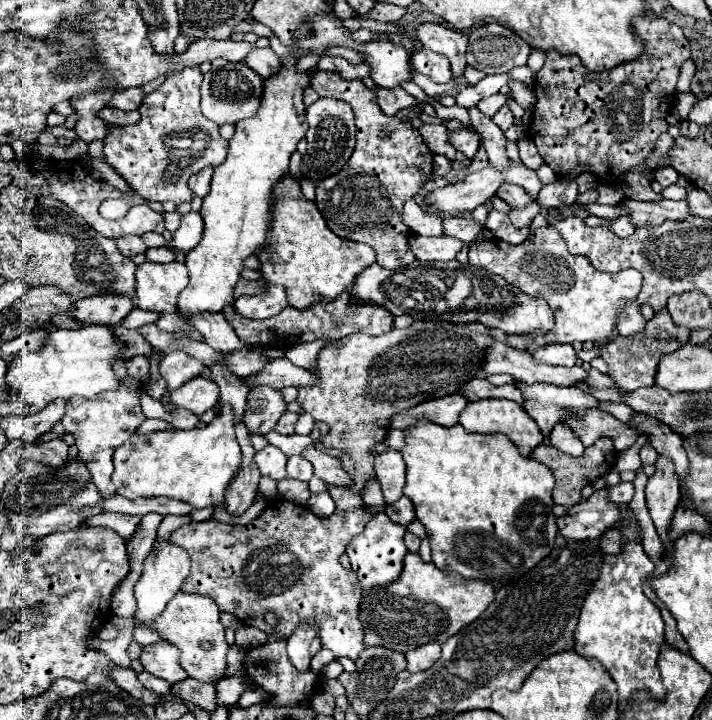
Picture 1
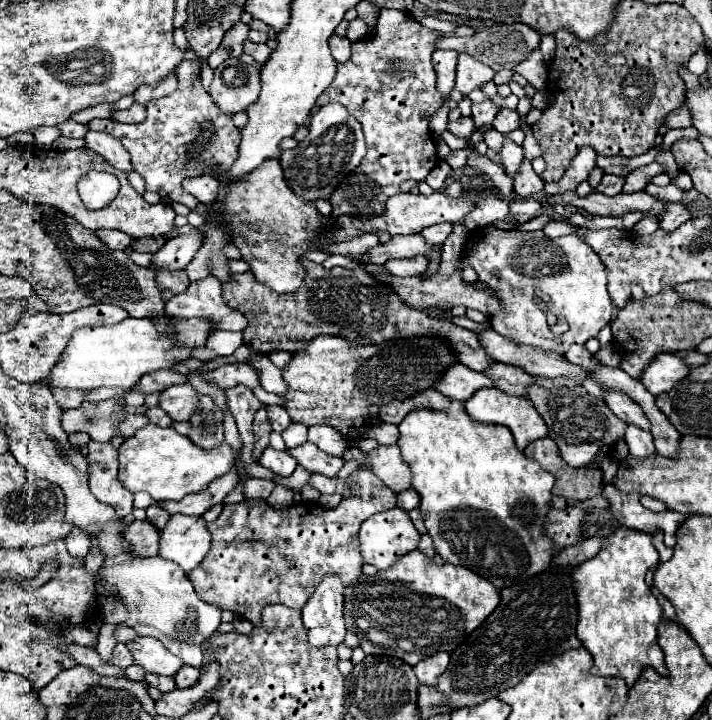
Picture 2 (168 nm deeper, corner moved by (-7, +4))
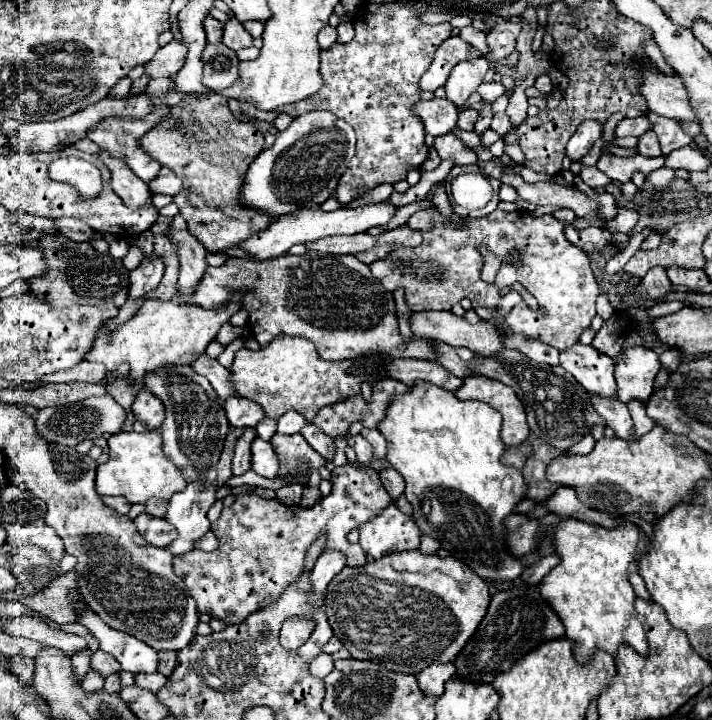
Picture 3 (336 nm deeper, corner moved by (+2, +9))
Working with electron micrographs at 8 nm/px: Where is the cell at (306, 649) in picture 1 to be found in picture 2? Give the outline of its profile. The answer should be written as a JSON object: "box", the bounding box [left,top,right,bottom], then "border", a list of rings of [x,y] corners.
{"box":[301,577,345,647],"border":[[[335,577],[323,579],[311,599],[301,609],[307,643],[311,647],[339,645],[345,637],[343,585]]]}

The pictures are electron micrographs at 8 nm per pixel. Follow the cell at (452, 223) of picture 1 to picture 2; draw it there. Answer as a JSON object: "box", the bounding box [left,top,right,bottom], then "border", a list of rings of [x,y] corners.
{"box":[421,223,453,245],"border":[[[441,223],[441,225],[431,225],[431,227],[423,229],[421,233],[425,235],[427,243],[439,245],[439,243],[443,243],[443,241],[449,237],[451,231],[453,231],[453,223]]]}

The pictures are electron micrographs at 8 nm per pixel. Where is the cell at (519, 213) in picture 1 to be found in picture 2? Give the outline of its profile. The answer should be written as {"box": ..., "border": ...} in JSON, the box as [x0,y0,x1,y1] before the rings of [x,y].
{"box":[513,159,545,197],"border":[[[523,159],[521,171],[515,175],[513,181],[515,181],[515,195],[519,197],[533,197],[539,191],[543,191],[543,185],[545,185],[545,181],[533,171],[531,161],[527,159]]]}

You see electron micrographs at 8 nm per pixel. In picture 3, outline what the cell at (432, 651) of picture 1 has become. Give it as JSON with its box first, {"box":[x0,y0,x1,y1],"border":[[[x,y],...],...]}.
{"box":[416,664,456,696],"border":[[[432,664],[424,668],[416,678],[418,686],[426,696],[442,696],[444,694],[444,684],[446,680],[456,672],[454,664]]]}

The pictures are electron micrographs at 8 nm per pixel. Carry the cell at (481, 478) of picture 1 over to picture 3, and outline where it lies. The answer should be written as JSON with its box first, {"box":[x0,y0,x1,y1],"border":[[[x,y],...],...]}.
{"box":[376,382,526,580],"border":[[[416,382],[410,392],[396,394],[386,408],[384,420],[376,426],[386,438],[386,460],[406,482],[404,494],[414,508],[414,518],[422,534],[438,540],[460,562],[466,562],[484,580],[516,580],[524,566],[504,546],[502,520],[526,494],[522,474],[500,462],[506,446],[500,440],[502,416],[480,400],[458,400],[454,392],[442,390],[430,382]]]}

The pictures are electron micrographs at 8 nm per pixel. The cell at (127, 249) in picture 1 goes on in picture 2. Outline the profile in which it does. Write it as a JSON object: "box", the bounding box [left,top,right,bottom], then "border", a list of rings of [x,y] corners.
{"box":[97,229,131,249],"border":[[[99,229],[97,231],[97,235],[99,235],[99,239],[103,239],[103,243],[107,243],[107,247],[111,247],[111,249],[127,249],[129,245],[131,245],[131,237],[129,235],[125,235],[123,231],[113,231],[113,229]]]}

